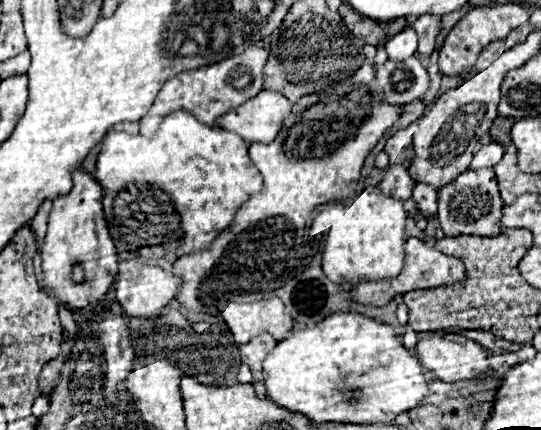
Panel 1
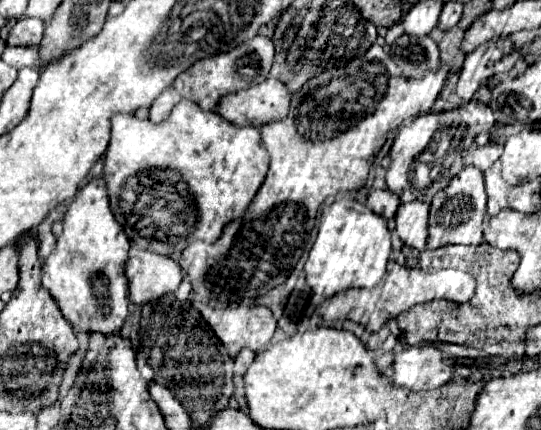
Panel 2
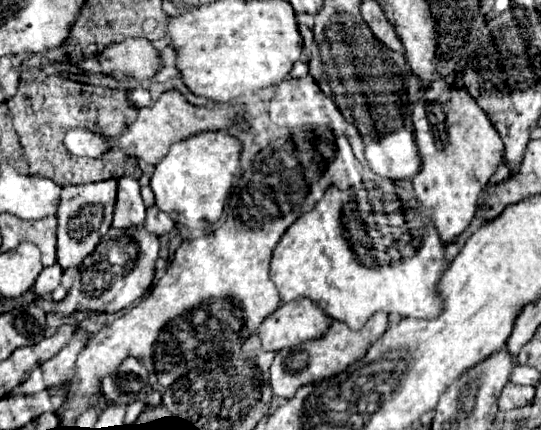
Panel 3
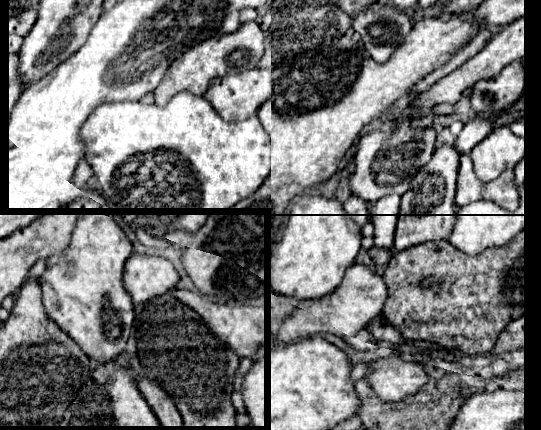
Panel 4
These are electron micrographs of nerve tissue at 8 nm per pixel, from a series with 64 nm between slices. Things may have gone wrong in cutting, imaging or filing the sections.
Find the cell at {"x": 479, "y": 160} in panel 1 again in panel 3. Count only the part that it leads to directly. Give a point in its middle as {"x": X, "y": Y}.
{"x": 50, "y": 277}

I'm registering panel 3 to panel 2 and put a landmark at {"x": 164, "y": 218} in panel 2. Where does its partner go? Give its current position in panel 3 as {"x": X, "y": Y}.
{"x": 377, "y": 212}

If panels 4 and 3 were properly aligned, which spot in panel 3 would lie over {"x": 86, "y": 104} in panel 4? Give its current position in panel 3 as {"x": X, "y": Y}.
{"x": 452, "y": 314}

